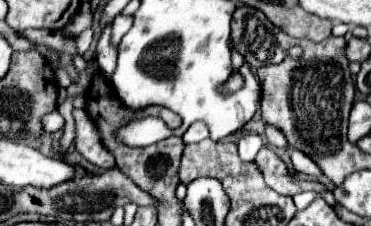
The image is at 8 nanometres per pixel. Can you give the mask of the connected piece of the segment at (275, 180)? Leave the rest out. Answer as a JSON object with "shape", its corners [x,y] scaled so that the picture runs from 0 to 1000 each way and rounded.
{"shape":[[[720,650],[693,677],[687,730],[709,765],[714,810],[757,863],[801,863],[811,845],[876,845],[876,827],[854,801],[806,801],[790,765],[779,765],[768,721]]]}

